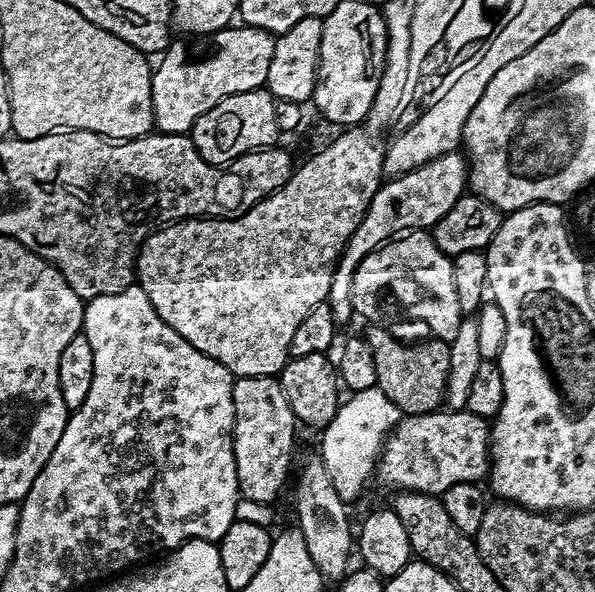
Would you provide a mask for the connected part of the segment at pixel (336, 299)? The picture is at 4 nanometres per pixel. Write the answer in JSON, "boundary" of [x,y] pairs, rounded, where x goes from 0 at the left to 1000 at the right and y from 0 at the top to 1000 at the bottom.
{"boundary":[[[771,255],[743,260],[682,294],[661,297],[650,307],[640,309],[602,389],[595,389],[595,395],[578,414],[571,441],[561,456],[561,470],[555,476],[555,497],[548,512],[555,517],[558,539],[566,549],[578,551],[585,539],[593,539],[592,478],[595,456],[602,456],[602,443],[608,443],[608,436],[674,395],[724,387],[736,375],[736,368],[743,368],[743,361],[750,361],[750,355],[756,355],[756,348],[763,348],[763,341],[770,341],[770,334],[782,329],[785,309],[787,274]]]}

